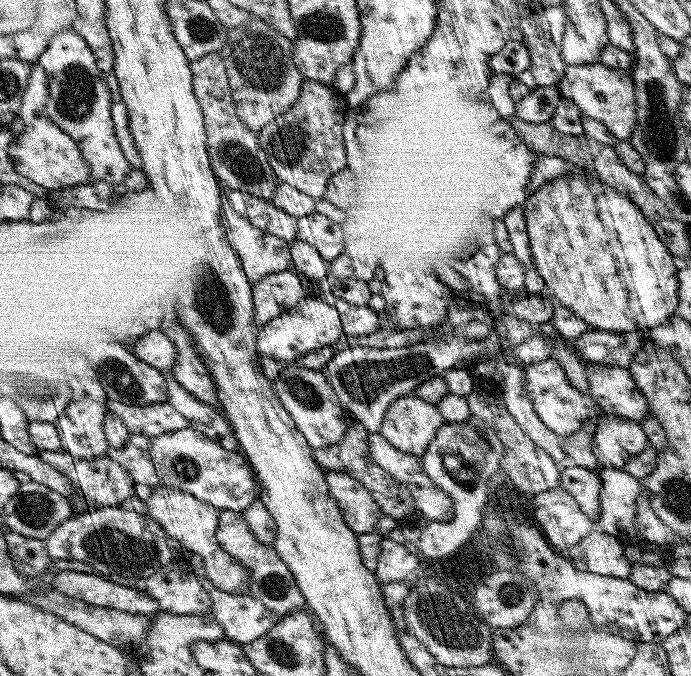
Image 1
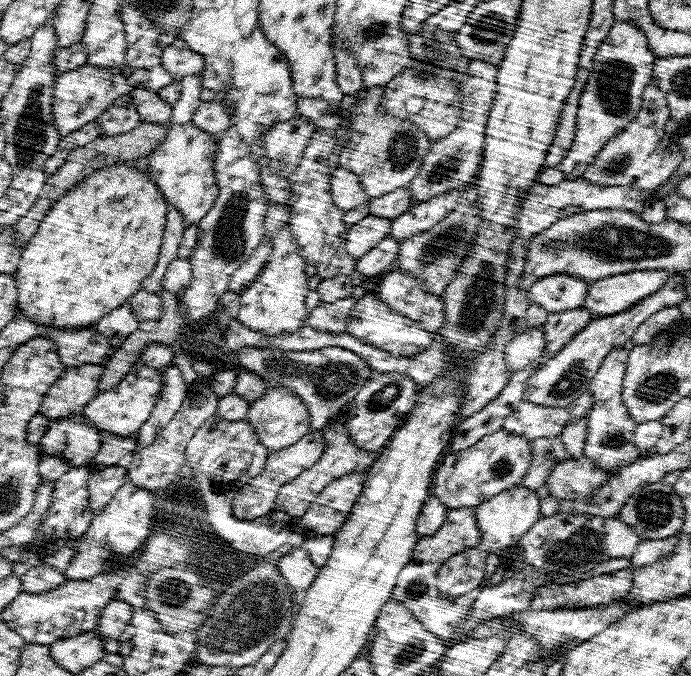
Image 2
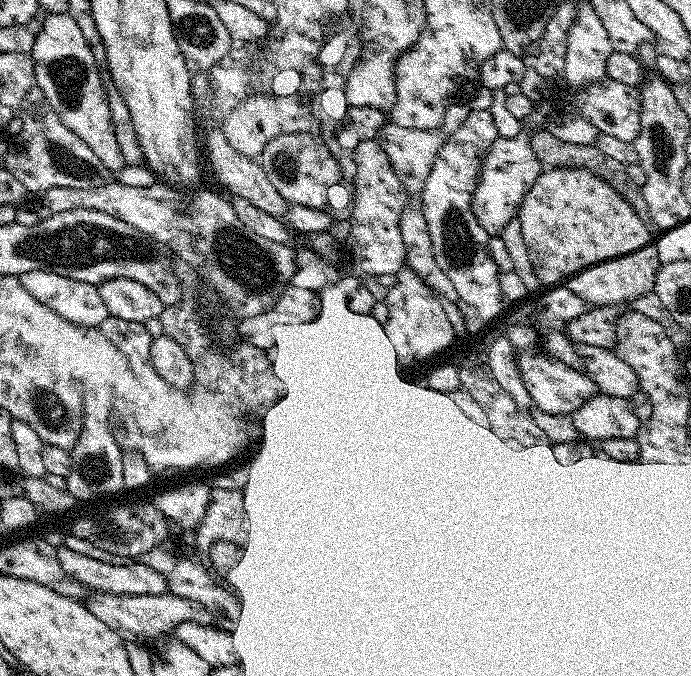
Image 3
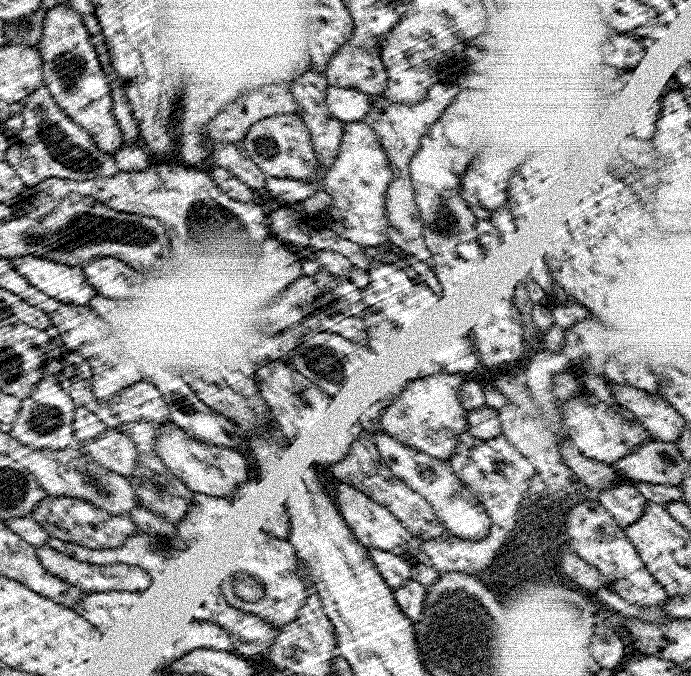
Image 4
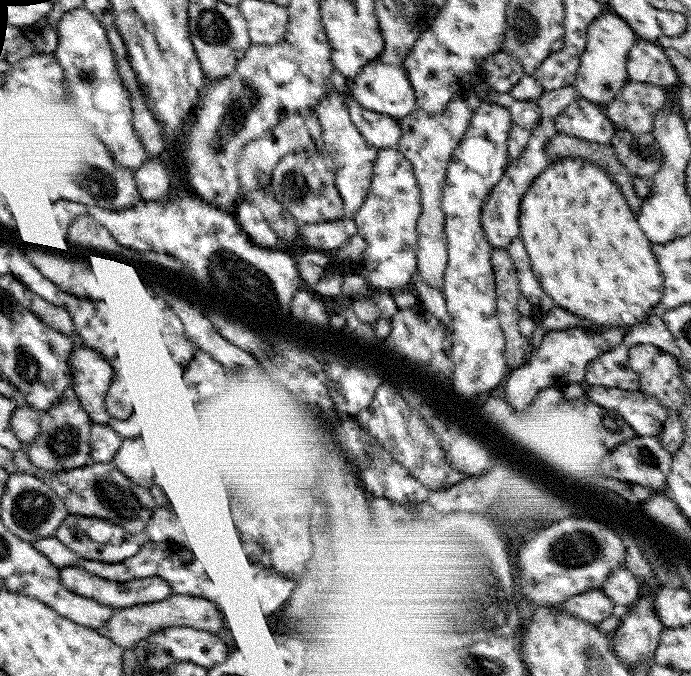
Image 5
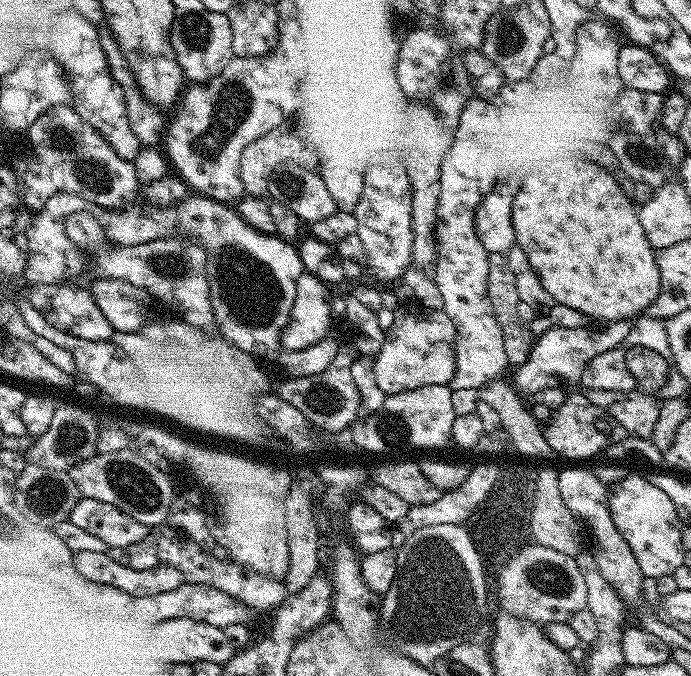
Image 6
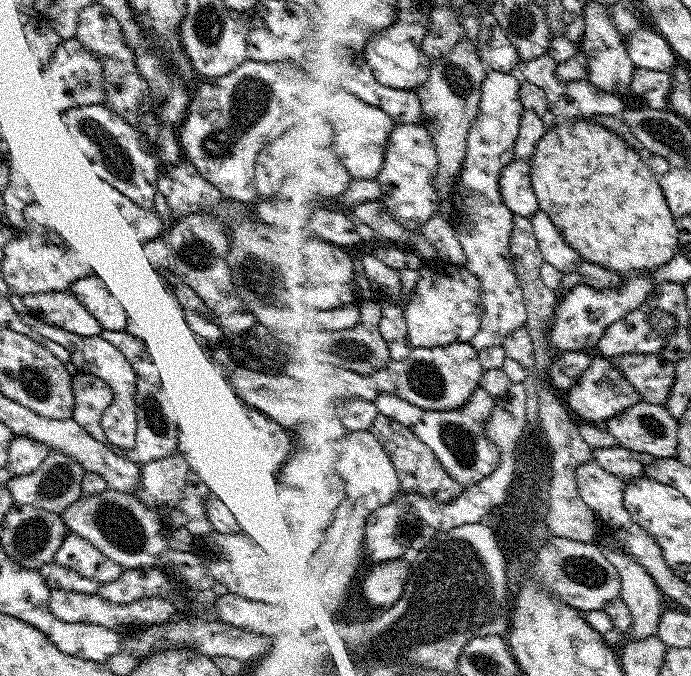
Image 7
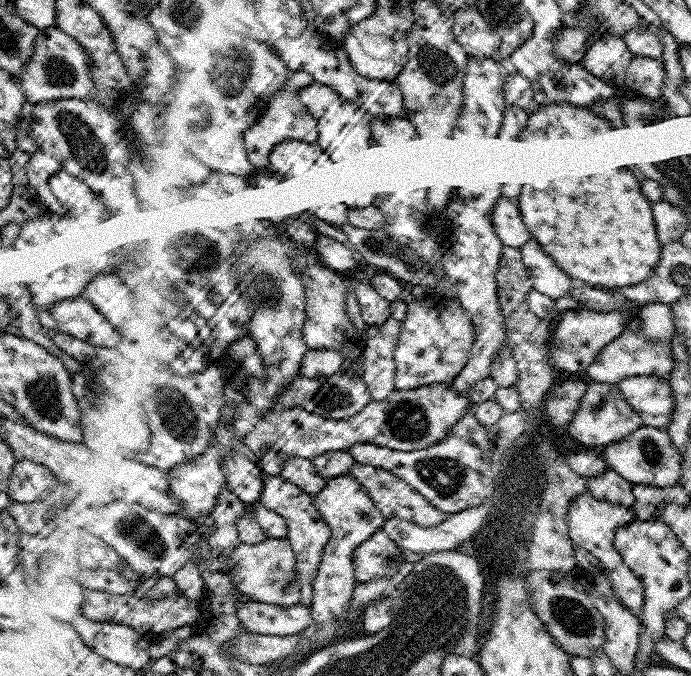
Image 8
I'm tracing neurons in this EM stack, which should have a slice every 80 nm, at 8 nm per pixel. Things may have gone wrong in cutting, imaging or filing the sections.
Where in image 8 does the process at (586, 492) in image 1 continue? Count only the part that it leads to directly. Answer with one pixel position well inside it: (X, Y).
(610, 487)

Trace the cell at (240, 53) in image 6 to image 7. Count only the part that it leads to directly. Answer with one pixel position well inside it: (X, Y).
(279, 34)

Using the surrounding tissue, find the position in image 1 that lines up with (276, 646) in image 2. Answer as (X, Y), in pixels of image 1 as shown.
(414, 646)

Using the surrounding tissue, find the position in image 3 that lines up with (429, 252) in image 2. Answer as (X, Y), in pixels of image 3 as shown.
(260, 264)

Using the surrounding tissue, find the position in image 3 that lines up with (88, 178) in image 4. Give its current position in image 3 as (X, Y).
(93, 187)

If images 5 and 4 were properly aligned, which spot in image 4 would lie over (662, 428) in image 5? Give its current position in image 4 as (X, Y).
(682, 433)

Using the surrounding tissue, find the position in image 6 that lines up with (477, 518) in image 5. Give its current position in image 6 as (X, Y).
(454, 531)

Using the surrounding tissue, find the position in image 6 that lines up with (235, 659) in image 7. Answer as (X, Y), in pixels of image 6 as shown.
(242, 629)

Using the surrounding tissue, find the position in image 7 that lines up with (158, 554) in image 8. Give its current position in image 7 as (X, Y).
(137, 547)

